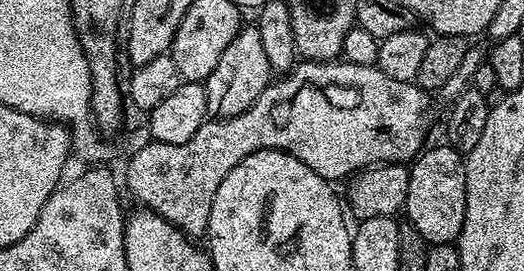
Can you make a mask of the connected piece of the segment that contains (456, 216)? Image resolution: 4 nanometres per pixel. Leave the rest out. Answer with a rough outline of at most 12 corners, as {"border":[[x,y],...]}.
{"border":[[440,143],[409,165],[408,224],[453,245],[467,211],[465,157]]}

